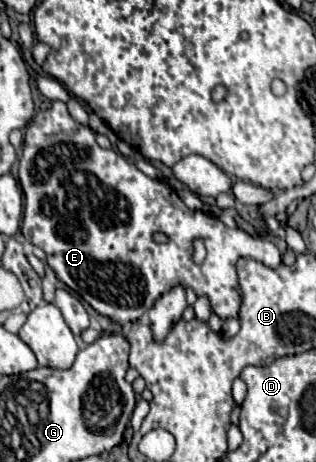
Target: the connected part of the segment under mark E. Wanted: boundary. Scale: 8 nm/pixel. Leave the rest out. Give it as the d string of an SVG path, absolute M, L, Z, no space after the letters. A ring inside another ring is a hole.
M53 102L49 110L35 114L27 126L23 156L19 160L19 180L25 194L21 234L47 254L47 264L63 284L79 294L97 314L111 318L119 326L143 318L173 284L181 284L197 296L209 298L211 310L221 320L239 318L241 290L235 268L237 260L251 258L267 268L281 264L281 252L273 242L249 236L239 228L229 228L219 218L201 210L189 210L169 184L145 176L121 152L99 148L95 132L89 126L77 124L63 102ZM157 232L165 234L167 242L155 242L153 234ZM195 240L203 240L207 248L201 264L193 260Z

